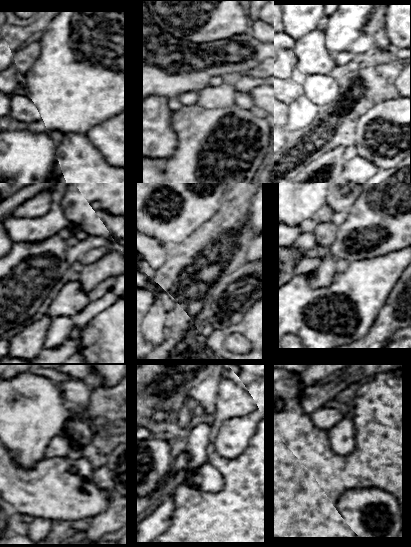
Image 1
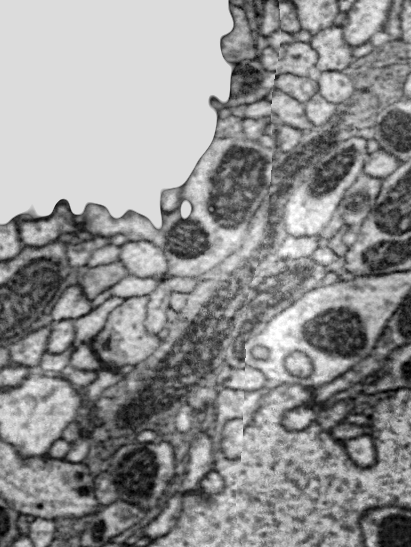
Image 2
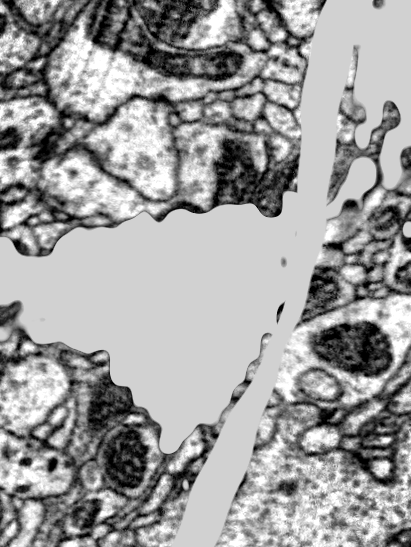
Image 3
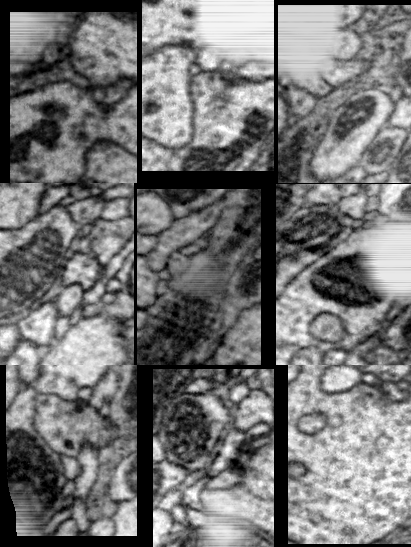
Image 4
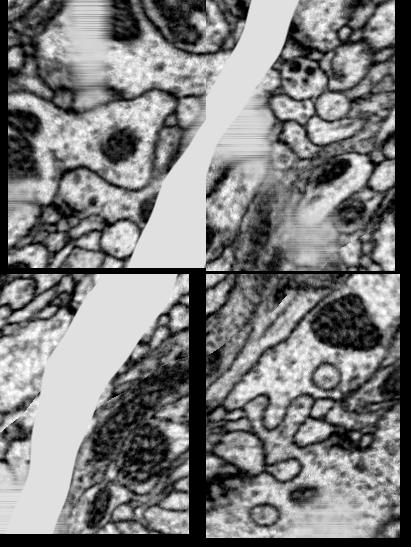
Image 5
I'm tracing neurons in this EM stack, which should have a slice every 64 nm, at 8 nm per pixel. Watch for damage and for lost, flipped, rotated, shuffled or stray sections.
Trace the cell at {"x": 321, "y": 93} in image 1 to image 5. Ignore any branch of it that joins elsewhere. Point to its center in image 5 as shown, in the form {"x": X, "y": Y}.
{"x": 333, "y": 106}

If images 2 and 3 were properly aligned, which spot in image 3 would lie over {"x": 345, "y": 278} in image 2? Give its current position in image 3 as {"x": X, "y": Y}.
{"x": 370, "y": 299}

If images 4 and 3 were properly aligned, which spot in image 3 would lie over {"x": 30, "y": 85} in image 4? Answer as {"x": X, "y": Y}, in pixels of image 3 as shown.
{"x": 6, "y": 97}

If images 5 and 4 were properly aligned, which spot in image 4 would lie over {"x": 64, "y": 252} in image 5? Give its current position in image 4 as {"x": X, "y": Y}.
{"x": 93, "y": 223}

